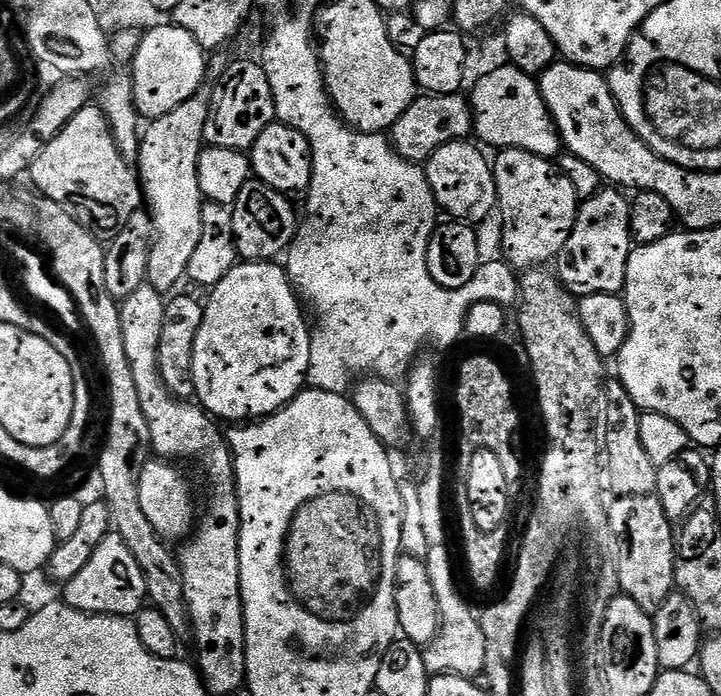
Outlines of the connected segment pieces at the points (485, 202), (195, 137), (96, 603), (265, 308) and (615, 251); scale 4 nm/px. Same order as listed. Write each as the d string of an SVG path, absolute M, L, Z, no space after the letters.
M455 140L434 150L432 157L426 161L430 190L436 203L443 211L445 208L452 215L449 217L456 222L479 222L498 206L493 165L479 152L481 149L473 144L468 140Z
M211 91L196 92L182 106L170 110L170 114L151 121L142 132L138 175L146 208L152 211L152 228L156 231L156 241L153 239L150 244L146 280L161 294L171 293L171 288L185 279L198 238L202 238L205 201L198 186L198 158L211 100Z
M109 534L90 554L90 562L70 578L70 582L63 585L63 603L69 604L79 612L89 612L91 616L123 616L134 618L140 609L145 607L148 591L146 578L142 578L142 570L138 570L138 562L134 562L134 554L122 542L122 538Z
M237 263L207 293L202 327L194 338L192 381L199 407L217 421L255 422L273 416L305 387L312 345L310 324L287 271L278 265Z
M612 186L601 187L598 194L579 205L574 230L554 264L560 283L573 296L623 293L628 255L634 247L630 230L631 209L629 197Z

